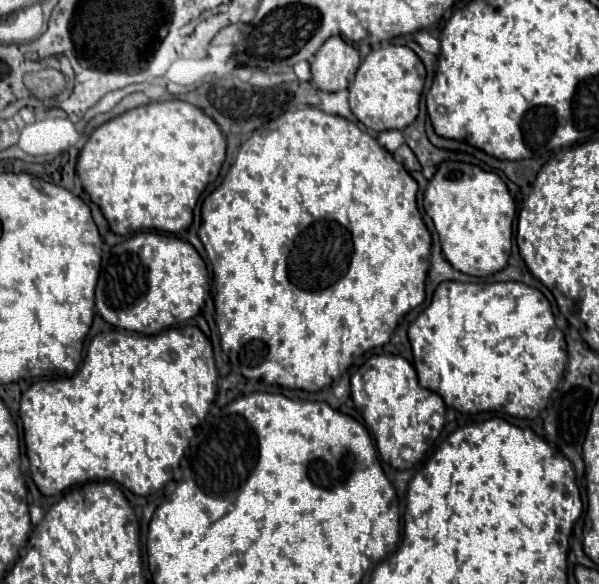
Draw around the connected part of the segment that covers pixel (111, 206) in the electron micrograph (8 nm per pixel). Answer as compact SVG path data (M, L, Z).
M183 100L151 102L133 108L93 130L81 150L77 176L89 198L101 208L109 228L115 234L133 234L139 230L159 230L179 234L193 222L193 210L205 188L217 180L225 160L225 136L219 126L197 106Z

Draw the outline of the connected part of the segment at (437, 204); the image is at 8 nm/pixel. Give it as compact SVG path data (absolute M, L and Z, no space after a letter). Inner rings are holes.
M443 162L425 190L423 206L425 212L431 216L435 230L439 232L443 254L455 270L469 276L491 276L507 266L507 258L511 254L513 244L511 238L513 238L515 202L509 196L505 182L495 172L485 172L477 166L463 162Z

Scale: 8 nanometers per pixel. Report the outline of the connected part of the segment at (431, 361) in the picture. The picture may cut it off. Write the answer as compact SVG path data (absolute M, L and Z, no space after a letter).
M441 282L433 294L431 304L419 314L419 318L409 326L409 342L413 350L413 364L419 376L419 384L443 398L443 402L463 414L475 414L475 412L505 412L509 416L519 418L535 418L545 404L549 402L551 392L557 388L559 380L563 378L565 366L567 366L567 348L565 348L565 336L555 326L555 318L551 312L551 306L547 298L535 290L529 288L523 282L493 282L493 284L463 284L463 282Z

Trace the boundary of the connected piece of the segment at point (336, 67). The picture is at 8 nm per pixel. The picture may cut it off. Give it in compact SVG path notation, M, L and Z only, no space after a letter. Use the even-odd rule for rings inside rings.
M331 36L311 62L311 82L325 92L345 90L359 68L359 52L341 36Z

